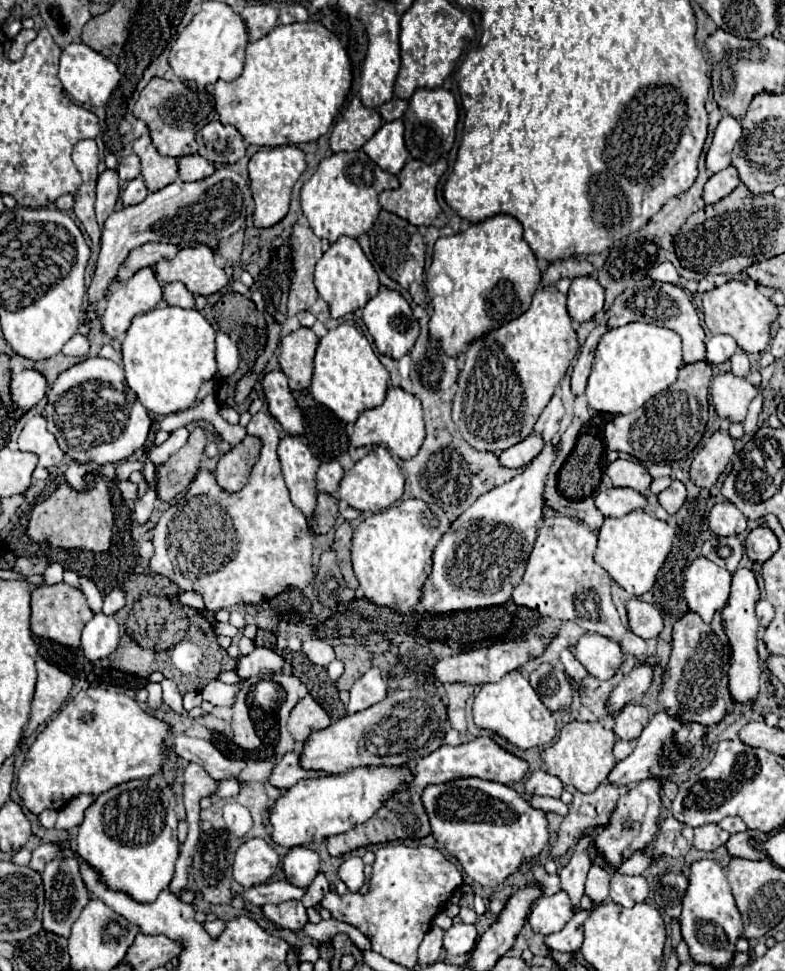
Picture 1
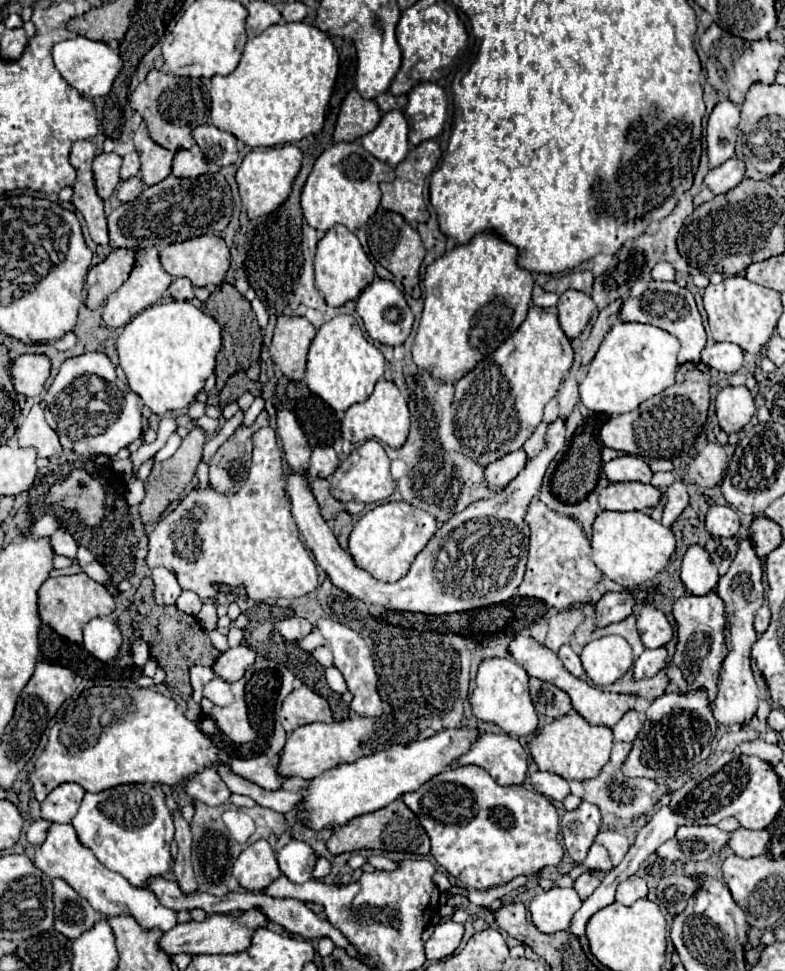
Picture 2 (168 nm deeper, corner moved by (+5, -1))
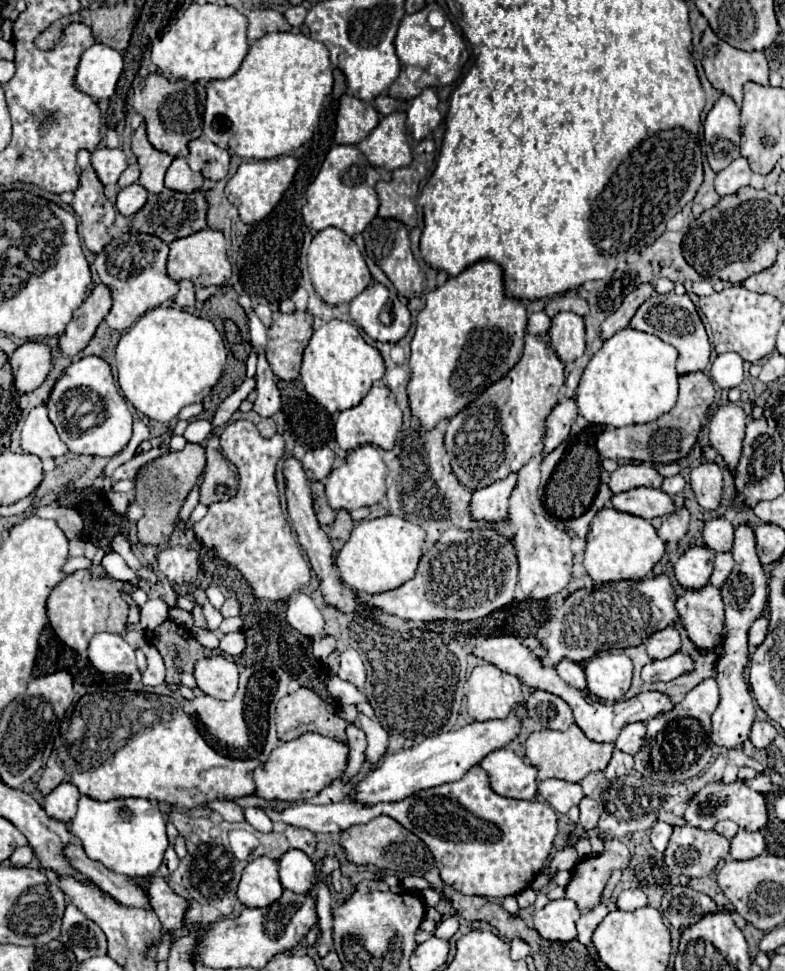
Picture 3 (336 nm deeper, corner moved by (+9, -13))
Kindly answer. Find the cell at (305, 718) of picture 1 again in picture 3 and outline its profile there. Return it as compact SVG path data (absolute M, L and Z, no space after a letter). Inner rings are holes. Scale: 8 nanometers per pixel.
M300 688L276 704L276 726L282 742L294 740L306 732L346 740L346 722L336 714L330 714L320 696L308 688Z

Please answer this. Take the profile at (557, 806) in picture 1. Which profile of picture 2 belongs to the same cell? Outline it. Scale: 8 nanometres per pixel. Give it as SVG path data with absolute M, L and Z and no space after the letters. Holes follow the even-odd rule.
M582 802L576 810L566 812L562 816L562 834L564 834L564 848L570 854L570 862L564 862L560 872L568 874L576 862L584 860L588 848L592 846L600 828L600 808L596 804Z

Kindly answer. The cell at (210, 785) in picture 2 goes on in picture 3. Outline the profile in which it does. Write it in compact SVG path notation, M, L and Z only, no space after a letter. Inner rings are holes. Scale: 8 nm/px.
M224 798L224 800L210 800L210 802L206 802L204 804L210 812L216 812L216 814L220 814L226 822L242 822L244 820L244 814L242 814L242 808L234 802L234 800L228 800L228 798Z

